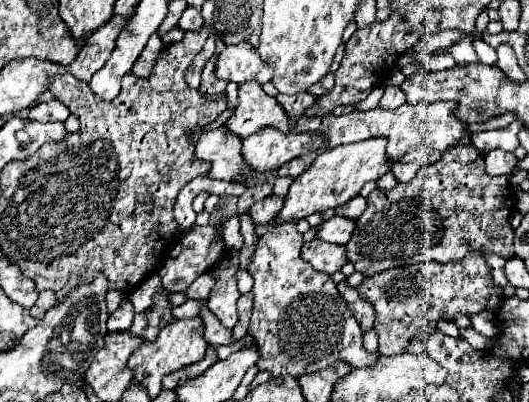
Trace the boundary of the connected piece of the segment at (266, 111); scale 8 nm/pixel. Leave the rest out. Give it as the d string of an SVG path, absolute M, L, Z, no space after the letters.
M247 81L239 85L239 105L227 127L239 135L247 137L263 127L277 127L281 133L289 131L289 117L275 97L269 97L259 83Z

